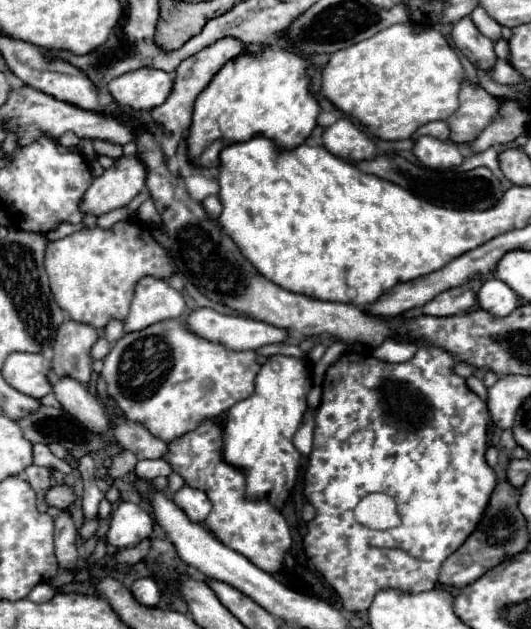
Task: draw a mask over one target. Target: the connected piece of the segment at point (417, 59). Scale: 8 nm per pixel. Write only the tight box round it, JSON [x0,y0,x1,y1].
[321,23,463,141]

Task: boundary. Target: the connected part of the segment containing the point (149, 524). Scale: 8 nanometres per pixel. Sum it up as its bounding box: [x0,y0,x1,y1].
[107,503,153,549]

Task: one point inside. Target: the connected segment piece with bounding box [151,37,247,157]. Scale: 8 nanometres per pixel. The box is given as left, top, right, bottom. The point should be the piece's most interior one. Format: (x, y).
(193, 75)

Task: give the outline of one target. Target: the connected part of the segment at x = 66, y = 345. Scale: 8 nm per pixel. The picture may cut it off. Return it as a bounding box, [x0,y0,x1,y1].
[53,319,97,383]

